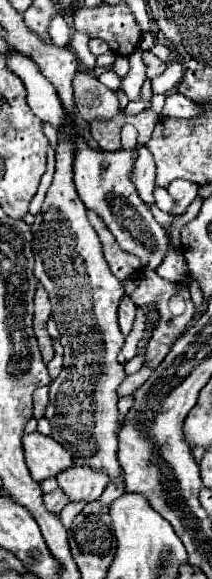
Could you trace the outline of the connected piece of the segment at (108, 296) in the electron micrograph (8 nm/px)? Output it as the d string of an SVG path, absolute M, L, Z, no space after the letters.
M59 135L59 145L57 145L57 165L55 165L55 177L53 177L53 183L45 195L45 201L43 201L43 207L41 211L35 215L35 221L31 225L31 231L33 231L33 255L35 255L35 277L41 281L41 285L47 289L49 293L49 299L51 299L51 305L53 305L53 319L55 319L55 325L61 333L61 345L65 349L65 365L63 365L63 371L61 375L51 383L51 391L49 391L49 405L45 409L45 417L49 419L53 431L51 431L51 437L55 437L55 441L59 441L65 449L71 451L71 455L79 455L75 457L73 461L79 463L79 465L87 465L91 469L103 469L109 473L109 479L117 479L121 475L121 467L117 463L117 387L119 383L125 379L125 371L123 371L123 365L117 363L117 355L125 343L125 335L119 331L119 325L117 325L117 307L121 303L121 299L125 297L125 289L121 285L121 281L111 273L105 257L103 257L103 249L101 249L101 243L99 243L99 237L95 233L95 229L91 227L89 219L87 219L87 209L83 205L83 201L79 199L77 191L75 191L75 183L73 183L73 157L75 157L75 147L71 147L71 135Z

